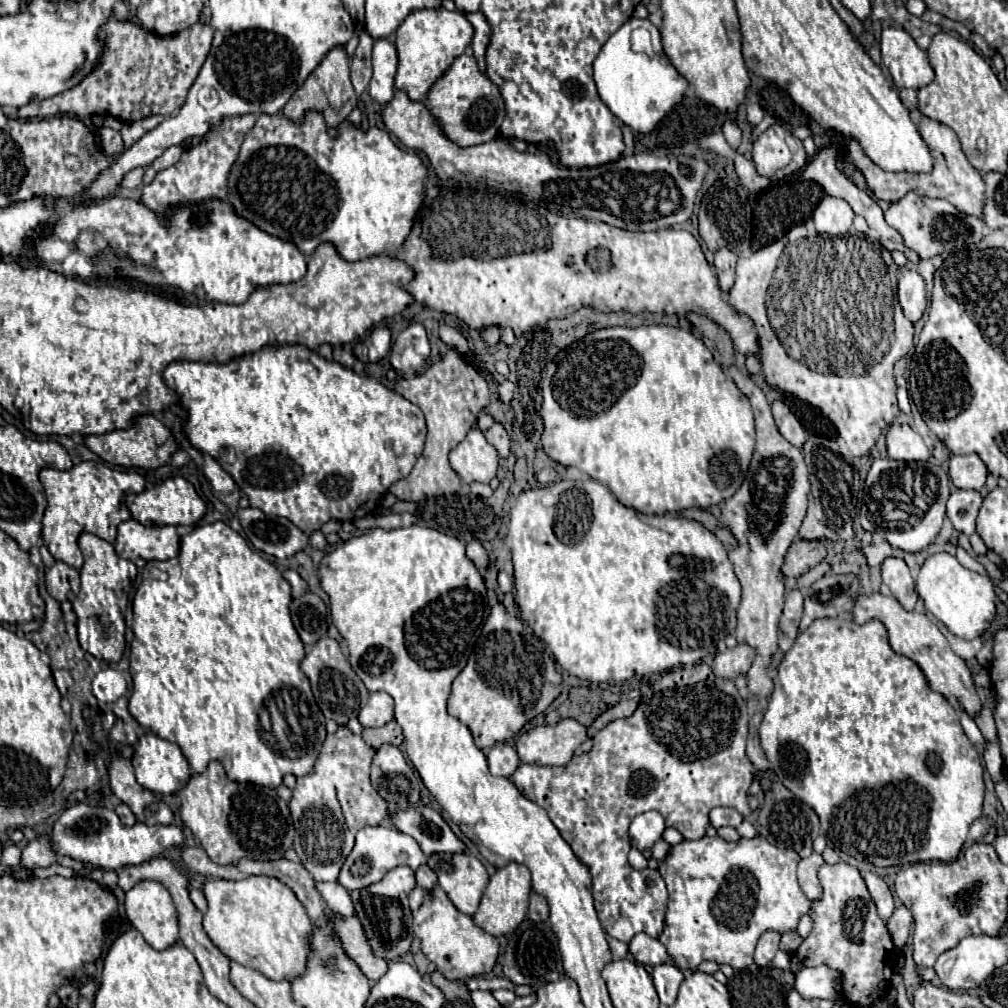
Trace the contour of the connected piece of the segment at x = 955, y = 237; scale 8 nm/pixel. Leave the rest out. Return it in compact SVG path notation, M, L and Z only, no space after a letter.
M907 192L903 200L889 206L885 212L885 220L889 226L893 226L903 240L907 242L907 248L917 252L919 258L933 258L943 252L955 252L963 248L977 246L983 240L983 220L977 216L967 216L959 212L953 204L947 200L935 200L935 198L921 198L917 192Z

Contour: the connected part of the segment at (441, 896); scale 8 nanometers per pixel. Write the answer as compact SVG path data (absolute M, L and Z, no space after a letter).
M433 888L431 896L425 896L421 908L413 912L413 930L421 940L421 948L431 962L437 964L437 970L449 980L465 980L479 974L489 974L499 956L499 942L491 934L475 928L471 916L461 914L447 894L441 888Z

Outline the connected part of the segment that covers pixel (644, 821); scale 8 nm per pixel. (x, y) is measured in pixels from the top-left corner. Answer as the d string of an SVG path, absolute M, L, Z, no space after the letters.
M643 812L631 820L629 840L637 850L649 850L657 840L661 840L665 832L665 820L659 812Z

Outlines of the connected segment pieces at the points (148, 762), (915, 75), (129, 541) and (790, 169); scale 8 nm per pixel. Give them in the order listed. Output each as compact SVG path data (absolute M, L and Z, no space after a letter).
M145 734L139 738L139 742L135 744L135 754L131 758L133 762L133 768L135 768L135 776L137 776L137 782L151 790L151 792L157 792L157 794L173 794L177 790L181 790L189 776L191 776L191 768L189 768L189 762L185 760L181 748L173 742L167 742L155 734Z
M883 28L881 60L889 70L897 90L919 90L931 84L935 78L935 72L927 60L927 52L921 50L903 28Z
M137 520L119 524L115 552L127 560L169 560L179 554L179 534L175 526L147 528Z
M773 124L769 126L757 140L755 140L755 146L753 146L753 162L757 166L757 172L761 176L767 176L771 180L781 180L797 170L801 170L805 166L805 160L807 160L807 154L803 150L803 144L799 140L795 140L799 144L797 150L793 150L793 146L789 144L791 136L787 134L787 130L781 126L781 124Z

